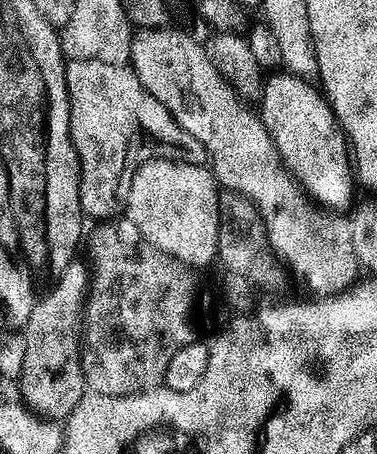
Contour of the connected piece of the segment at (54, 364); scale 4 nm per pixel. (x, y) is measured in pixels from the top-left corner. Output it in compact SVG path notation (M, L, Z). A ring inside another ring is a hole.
M79 258L72 260L65 266L58 280L36 299L33 314L29 314L21 329L25 338L25 362L21 365L17 381L19 393L27 408L47 422L66 421L75 403L85 394L77 317L88 283L89 274L84 261Z

